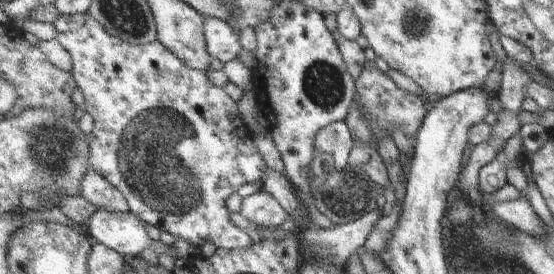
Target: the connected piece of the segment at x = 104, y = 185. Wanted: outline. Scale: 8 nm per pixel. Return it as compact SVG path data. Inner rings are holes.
M90 169L82 182L82 193L99 209L106 209L120 213L130 212L127 198L102 174Z

